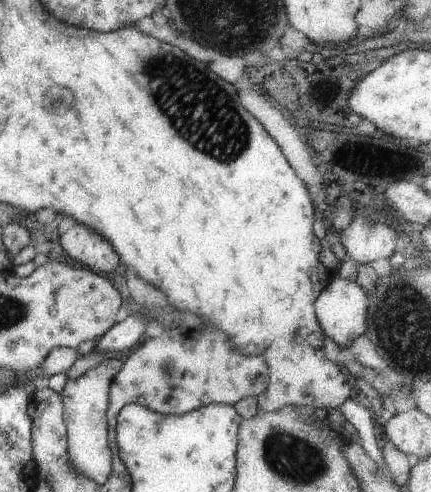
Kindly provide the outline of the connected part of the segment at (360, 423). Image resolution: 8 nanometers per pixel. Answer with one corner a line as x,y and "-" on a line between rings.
350,397
347,400
341,402
341,406
338,408
341,412
341,416
351,423
351,426
358,432
359,438
361,438
361,446
363,450
367,452
367,456
375,462
377,470
385,469
385,461
381,454
381,449
377,447
375,443
375,437
373,436
373,420
374,415
367,408
363,408
355,403

